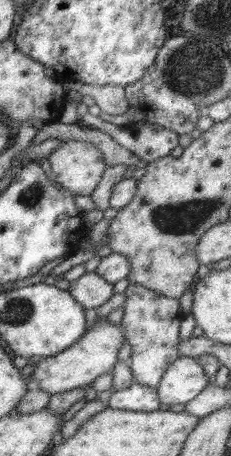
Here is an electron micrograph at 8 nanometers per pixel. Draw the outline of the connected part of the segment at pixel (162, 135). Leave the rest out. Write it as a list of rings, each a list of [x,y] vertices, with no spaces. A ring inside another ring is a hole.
[[[85,114],[81,121],[86,129],[93,128],[106,133],[143,161],[150,162],[167,156],[179,146],[180,135],[158,124],[148,122],[141,126],[141,130],[124,130],[123,127],[91,114]]]

